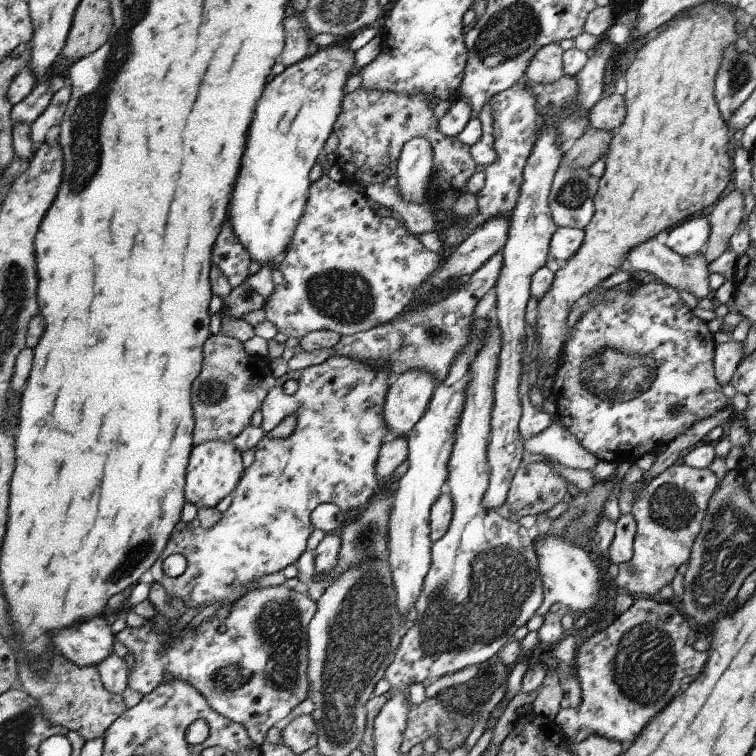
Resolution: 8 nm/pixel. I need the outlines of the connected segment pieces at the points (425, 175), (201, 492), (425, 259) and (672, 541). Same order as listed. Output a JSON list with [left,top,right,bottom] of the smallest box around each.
[[396,137,433,204],[184,440,243,509],[263,175,440,340],[615,462,718,598]]

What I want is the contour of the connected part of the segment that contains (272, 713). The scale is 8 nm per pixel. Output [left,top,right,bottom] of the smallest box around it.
[116,585,317,747]

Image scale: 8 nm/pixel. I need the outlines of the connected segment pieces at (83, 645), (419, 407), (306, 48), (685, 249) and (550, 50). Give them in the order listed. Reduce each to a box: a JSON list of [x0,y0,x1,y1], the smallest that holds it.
[[52,618,115,667],[382,370,436,437],[280,11,315,67],[665,212,710,257],[525,42,565,84]]

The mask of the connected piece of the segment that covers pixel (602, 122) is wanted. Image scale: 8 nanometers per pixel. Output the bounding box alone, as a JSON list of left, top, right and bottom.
[588,94,626,132]

